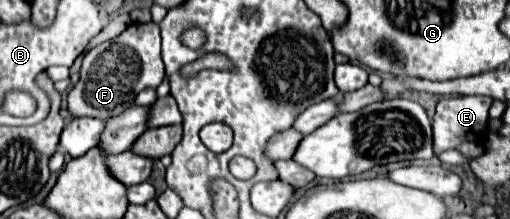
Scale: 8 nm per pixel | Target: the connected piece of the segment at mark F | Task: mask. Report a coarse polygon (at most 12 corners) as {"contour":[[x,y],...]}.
{"contour":[[160,28],[90,50],[68,112],[112,118],[164,78]]}

